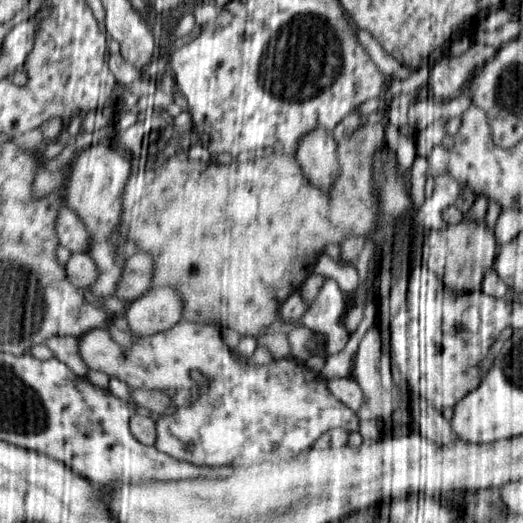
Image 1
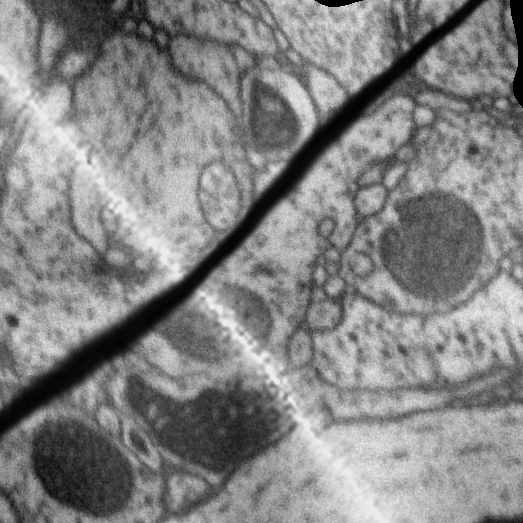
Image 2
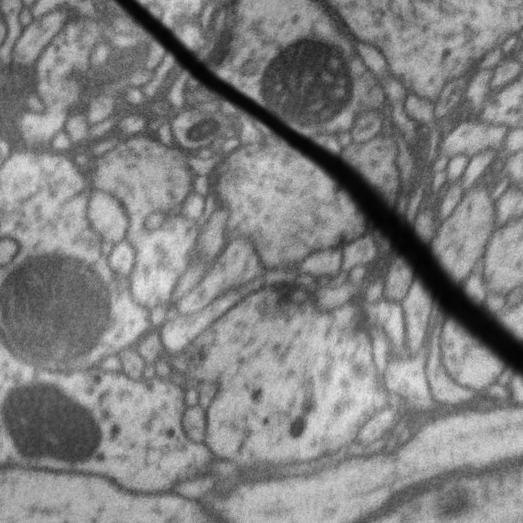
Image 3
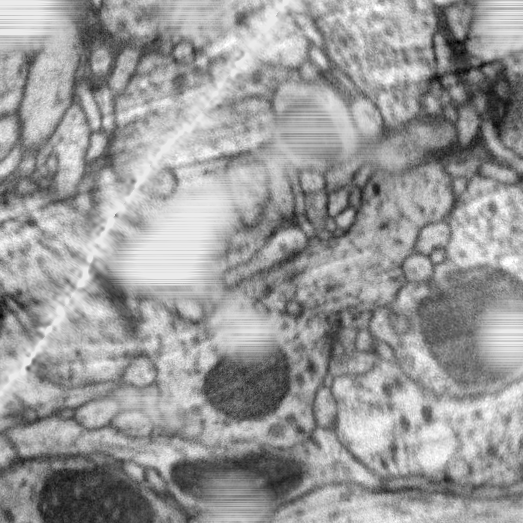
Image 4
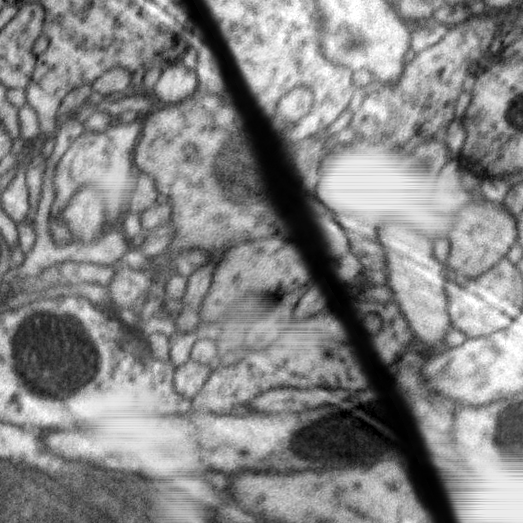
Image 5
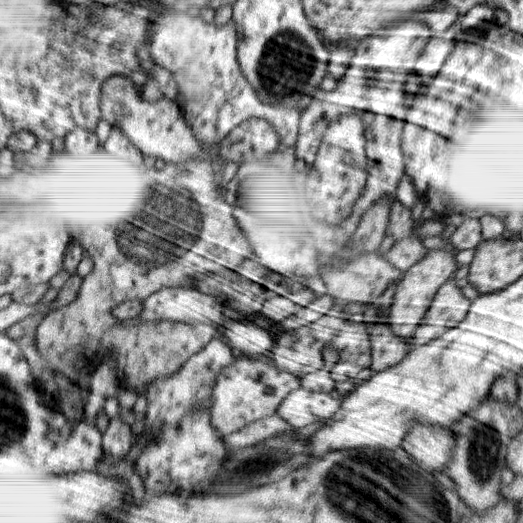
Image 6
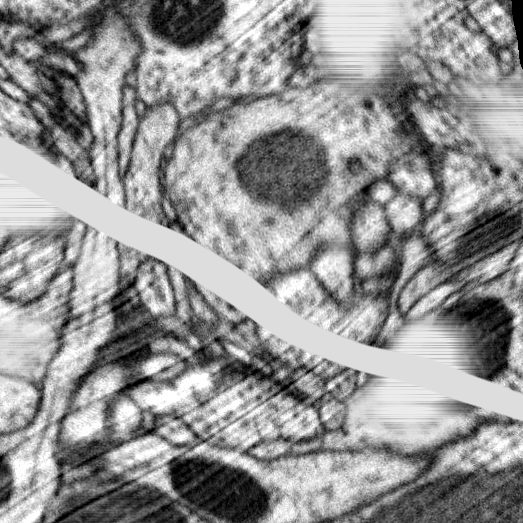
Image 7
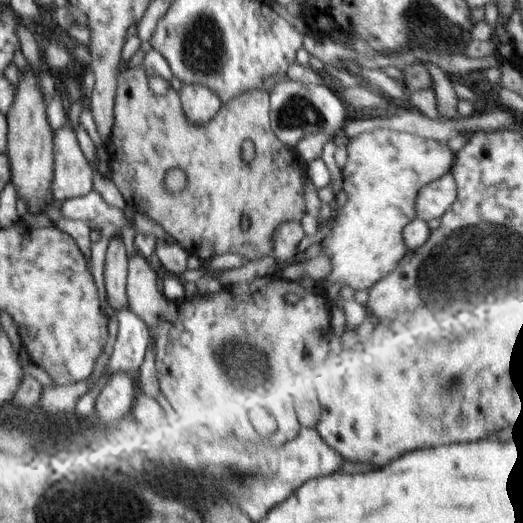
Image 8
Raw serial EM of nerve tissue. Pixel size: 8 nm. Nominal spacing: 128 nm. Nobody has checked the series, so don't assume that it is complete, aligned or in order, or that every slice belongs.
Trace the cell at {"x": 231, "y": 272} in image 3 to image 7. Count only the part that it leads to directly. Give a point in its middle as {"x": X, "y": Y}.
{"x": 335, "y": 271}

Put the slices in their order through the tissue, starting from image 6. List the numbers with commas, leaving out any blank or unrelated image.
6, 5, 7, 1, 3, 8, 4, 2

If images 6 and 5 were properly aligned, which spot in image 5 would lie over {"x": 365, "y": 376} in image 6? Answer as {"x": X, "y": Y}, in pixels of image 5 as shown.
{"x": 407, "y": 365}

